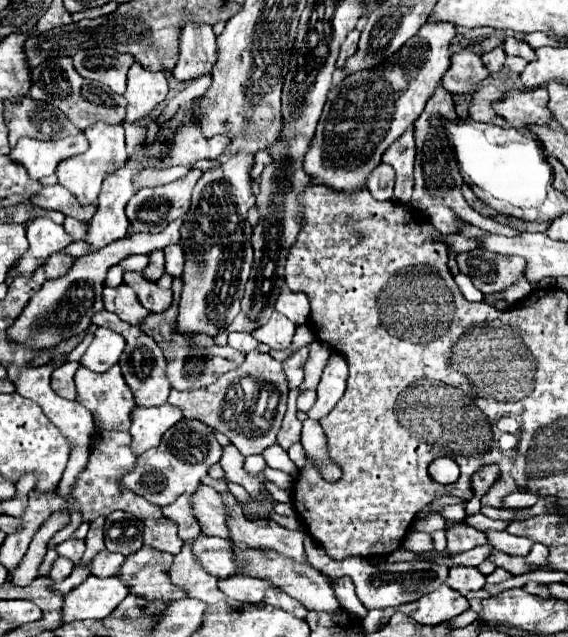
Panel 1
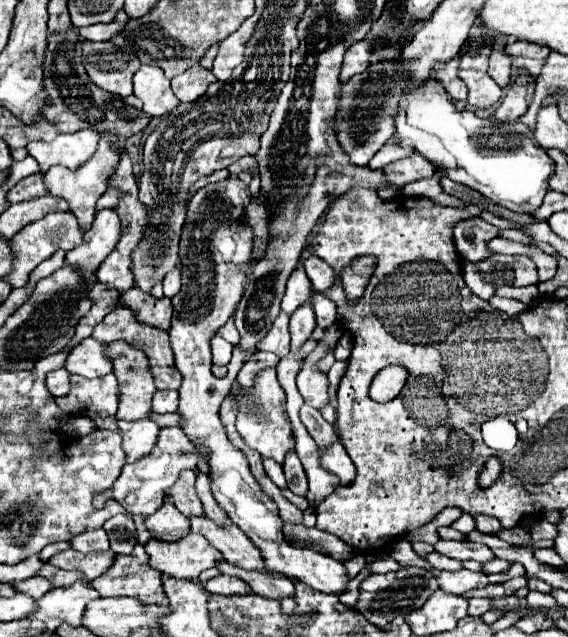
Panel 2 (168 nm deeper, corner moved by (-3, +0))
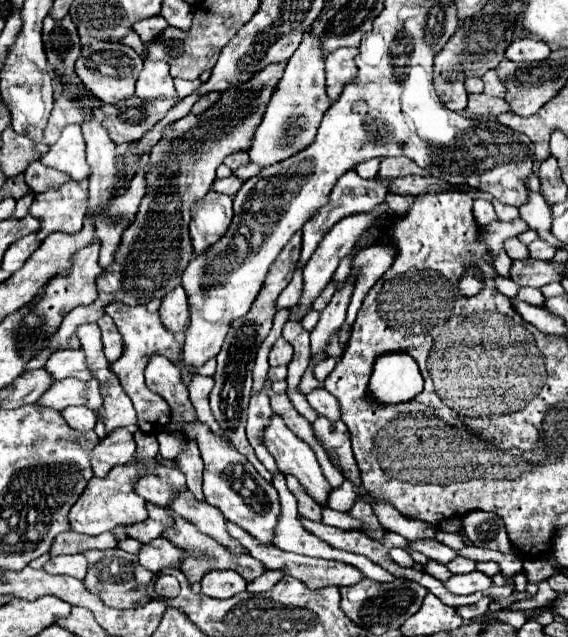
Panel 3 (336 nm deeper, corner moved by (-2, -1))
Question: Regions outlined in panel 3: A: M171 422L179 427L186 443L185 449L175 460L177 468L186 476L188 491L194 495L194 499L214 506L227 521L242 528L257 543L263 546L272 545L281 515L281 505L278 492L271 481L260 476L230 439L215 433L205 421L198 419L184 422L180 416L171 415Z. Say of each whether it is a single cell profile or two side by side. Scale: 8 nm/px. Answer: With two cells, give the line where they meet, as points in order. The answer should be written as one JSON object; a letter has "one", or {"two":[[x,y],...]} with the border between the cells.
{"A":{"two":[[184,439],[189,439],[198,448],[198,455],[202,460],[202,493],[205,501]]}}

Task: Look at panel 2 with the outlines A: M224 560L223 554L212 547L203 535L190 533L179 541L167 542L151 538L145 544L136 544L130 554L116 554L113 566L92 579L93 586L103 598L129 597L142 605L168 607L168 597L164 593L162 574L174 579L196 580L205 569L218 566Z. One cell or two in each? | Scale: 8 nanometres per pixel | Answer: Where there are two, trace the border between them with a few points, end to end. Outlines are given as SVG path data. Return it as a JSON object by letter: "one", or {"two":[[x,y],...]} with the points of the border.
{"A":{"two":[[144,544],[144,551],[148,557],[148,562],[162,573]]}}

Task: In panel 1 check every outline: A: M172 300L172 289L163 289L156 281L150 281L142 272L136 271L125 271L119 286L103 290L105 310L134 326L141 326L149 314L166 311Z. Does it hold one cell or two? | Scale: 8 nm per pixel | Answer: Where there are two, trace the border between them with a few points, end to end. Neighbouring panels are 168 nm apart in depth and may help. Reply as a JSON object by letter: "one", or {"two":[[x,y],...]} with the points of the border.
{"A":{"two":[[123,281],[135,292],[137,300],[150,313]]}}

